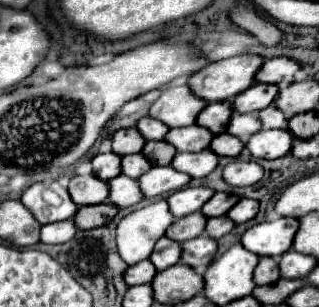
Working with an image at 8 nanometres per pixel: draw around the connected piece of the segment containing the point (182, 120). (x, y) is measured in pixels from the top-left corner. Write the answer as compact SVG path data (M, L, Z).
M187 85L169 87L161 91L161 97L151 105L149 117L159 119L167 127L187 127L193 125L197 113L205 107L205 101L197 99Z

